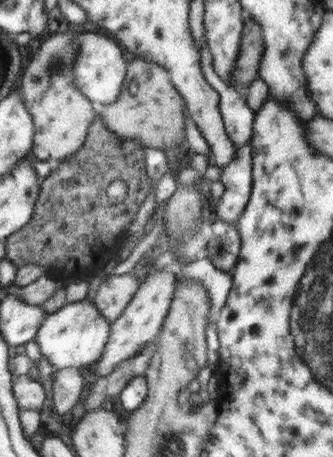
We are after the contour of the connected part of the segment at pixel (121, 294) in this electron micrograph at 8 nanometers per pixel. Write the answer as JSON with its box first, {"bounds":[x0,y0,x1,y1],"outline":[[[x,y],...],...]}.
{"bounds":[94,272,142,323],"outline":[[[130,272],[106,276],[98,286],[94,298],[94,303],[102,316],[108,318],[112,323],[118,320],[140,290],[141,282],[142,279],[130,275]]]}

